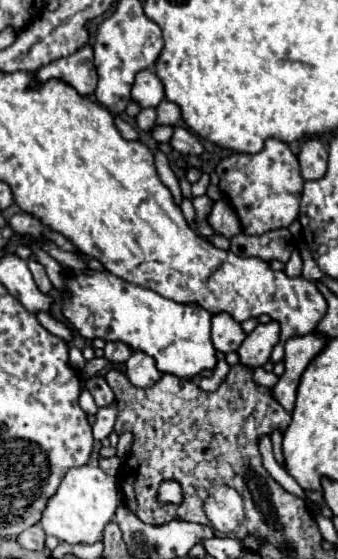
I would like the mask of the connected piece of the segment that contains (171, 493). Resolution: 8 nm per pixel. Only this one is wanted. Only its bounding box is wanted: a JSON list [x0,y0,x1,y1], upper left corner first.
[159,480,181,504]

